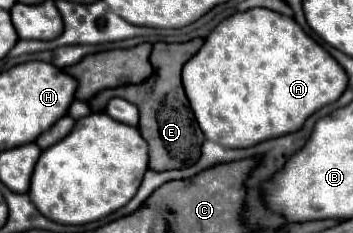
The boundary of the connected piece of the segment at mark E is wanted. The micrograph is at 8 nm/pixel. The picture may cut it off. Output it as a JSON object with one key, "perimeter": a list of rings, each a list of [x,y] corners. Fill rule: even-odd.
{"perimeter":[[[195,38],[185,44],[157,42],[151,52],[153,76],[135,88],[139,98],[131,98],[131,102],[139,108],[139,132],[149,142],[149,170],[163,172],[171,168],[189,168],[189,164],[197,162],[201,156],[205,136],[197,126],[197,120],[193,118],[193,112],[181,86],[181,68],[195,52],[199,52],[201,46],[201,38]]]}

